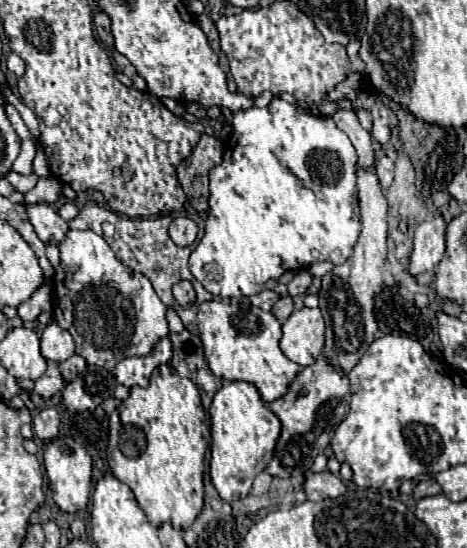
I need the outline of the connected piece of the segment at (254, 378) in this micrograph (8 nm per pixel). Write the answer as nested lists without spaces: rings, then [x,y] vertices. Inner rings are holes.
[[[211,300],[201,304],[197,322],[211,372],[225,380],[243,380],[255,384],[261,398],[269,404],[283,398],[289,384],[303,370],[297,362],[289,360],[281,352],[281,324],[271,312],[251,304],[223,304]]]

